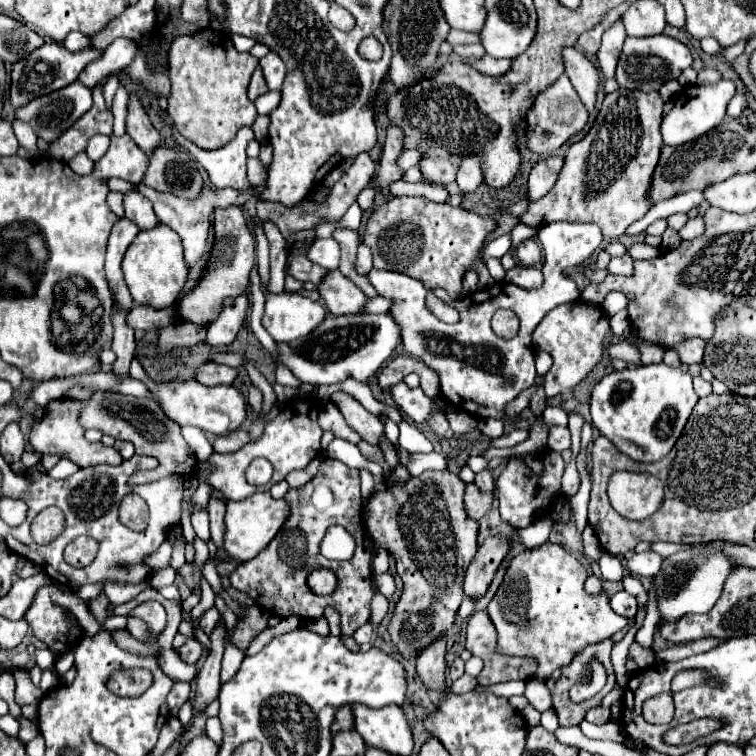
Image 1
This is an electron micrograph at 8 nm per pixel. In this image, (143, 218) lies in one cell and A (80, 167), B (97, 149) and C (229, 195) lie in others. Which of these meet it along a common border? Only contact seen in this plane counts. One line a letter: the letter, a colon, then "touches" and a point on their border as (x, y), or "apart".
A: apart
B: apart
C: touches (150, 201)

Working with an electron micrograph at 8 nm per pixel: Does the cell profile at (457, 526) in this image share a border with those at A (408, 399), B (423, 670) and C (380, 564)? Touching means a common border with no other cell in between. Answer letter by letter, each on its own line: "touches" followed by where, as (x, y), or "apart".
A: apart
B: touches (426, 645)
C: touches (384, 549)

